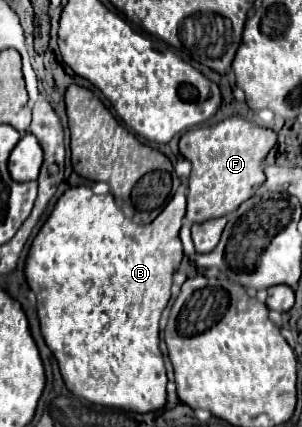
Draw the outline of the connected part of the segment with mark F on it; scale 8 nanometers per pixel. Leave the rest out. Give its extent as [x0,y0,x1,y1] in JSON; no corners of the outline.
[179,117,277,223]

